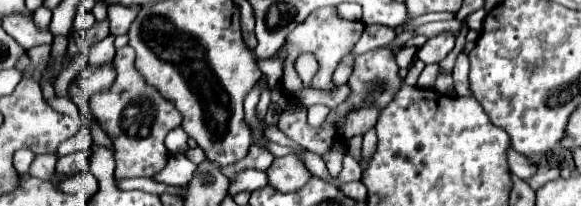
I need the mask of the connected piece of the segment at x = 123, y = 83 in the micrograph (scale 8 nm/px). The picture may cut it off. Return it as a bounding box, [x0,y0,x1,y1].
[90,45,182,181]

